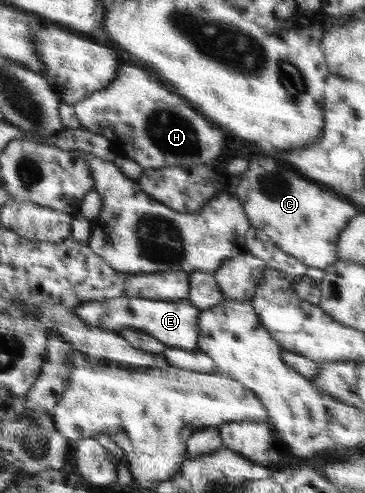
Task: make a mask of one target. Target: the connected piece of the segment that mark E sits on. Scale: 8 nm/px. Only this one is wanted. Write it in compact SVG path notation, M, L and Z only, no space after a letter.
M120 297L100 302L87 302L74 308L84 322L98 328L119 332L126 328L142 331L169 347L198 349L198 320L200 311L184 300L154 300Z

